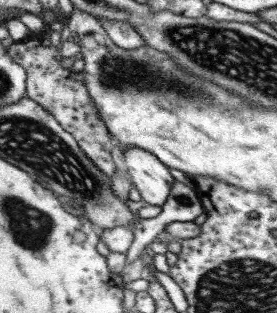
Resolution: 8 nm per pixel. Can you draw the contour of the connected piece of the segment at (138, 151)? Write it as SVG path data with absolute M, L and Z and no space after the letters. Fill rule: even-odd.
M127 148L122 151L125 168L132 177L132 183L139 190L142 199L149 205L162 207L170 195L175 179L168 167L151 152L141 148Z

